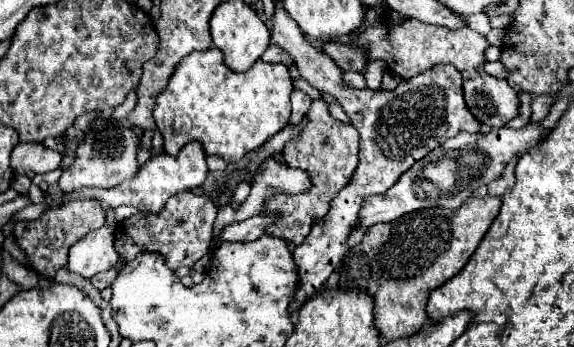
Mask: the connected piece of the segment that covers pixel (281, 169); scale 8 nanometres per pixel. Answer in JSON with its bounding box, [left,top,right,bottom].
[215,160,311,234]

